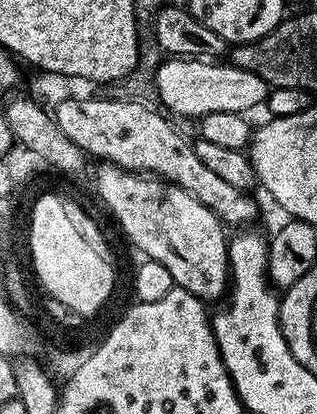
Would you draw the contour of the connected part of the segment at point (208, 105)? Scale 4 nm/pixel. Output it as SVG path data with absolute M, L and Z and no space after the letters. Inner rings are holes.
M171 57L159 64L153 83L157 85L160 99L178 116L198 118L209 112L239 112L249 113L249 110L257 105L261 106L268 100L270 87L263 81L260 74L255 71L244 70L242 67L234 67L231 63L219 65L217 61L205 59Z

